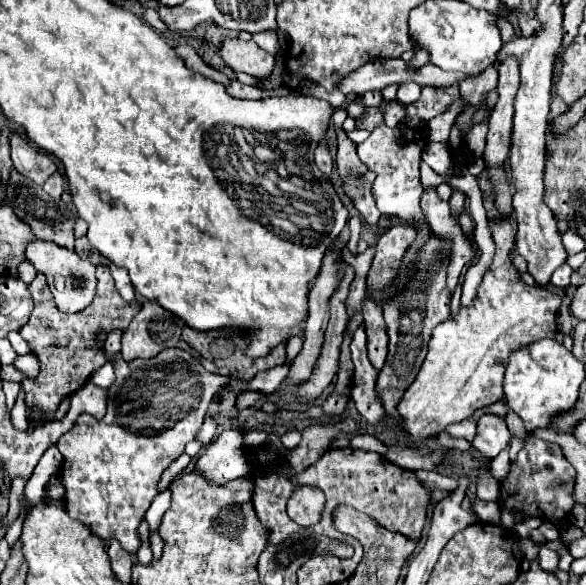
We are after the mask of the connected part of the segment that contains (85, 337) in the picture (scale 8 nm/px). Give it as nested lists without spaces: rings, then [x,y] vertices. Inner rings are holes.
[[[97,265],[97,293],[95,299],[91,301],[91,305],[79,313],[61,313],[53,301],[47,277],[43,273],[39,273],[33,283],[29,285],[35,309],[31,313],[31,319],[27,321],[27,325],[19,331],[21,337],[29,343],[31,353],[37,357],[41,371],[35,379],[23,379],[21,387],[25,391],[25,405],[27,405],[27,417],[29,423],[35,425],[45,425],[49,421],[55,419],[55,413],[61,405],[61,401],[65,397],[69,397],[71,393],[75,393],[75,389],[79,389],[81,385],[87,383],[87,379],[91,377],[91,373],[95,369],[99,369],[101,365],[105,365],[105,355],[101,351],[97,351],[97,331],[107,327],[107,331],[113,329],[125,329],[131,319],[139,313],[141,309],[141,301],[123,301],[123,297],[119,295],[119,291],[115,289],[115,281],[109,273],[107,265]],[[35,409],[41,413],[41,419],[35,421],[33,413]]]

